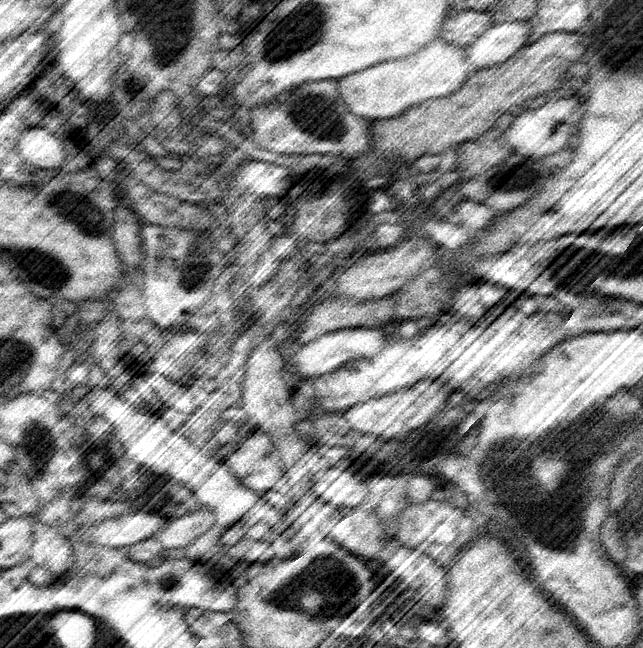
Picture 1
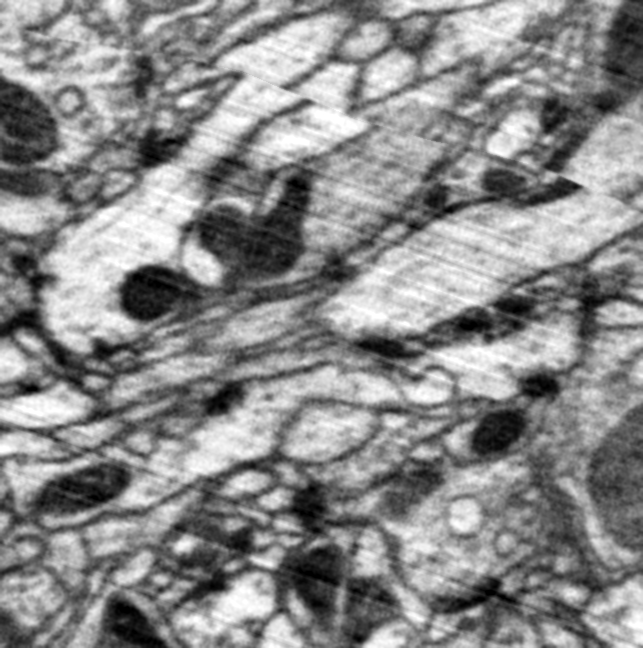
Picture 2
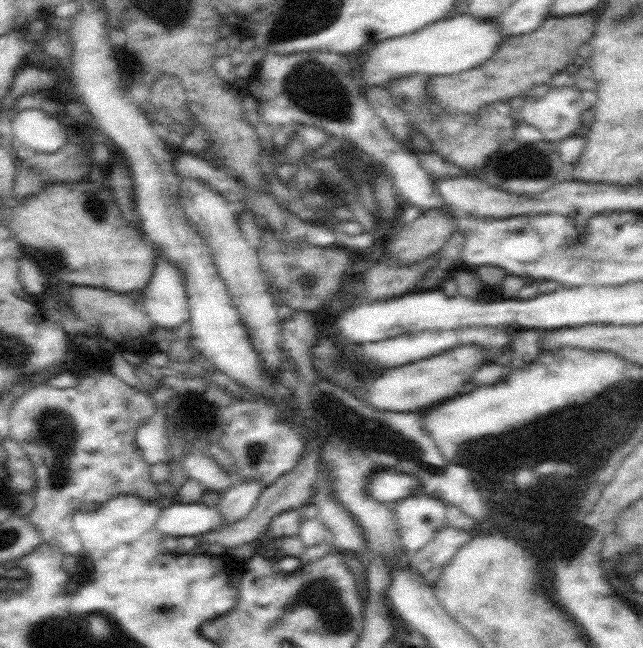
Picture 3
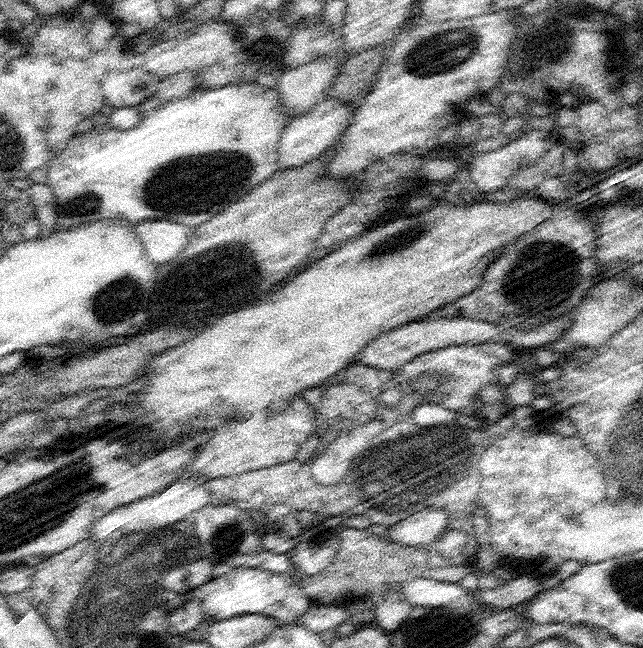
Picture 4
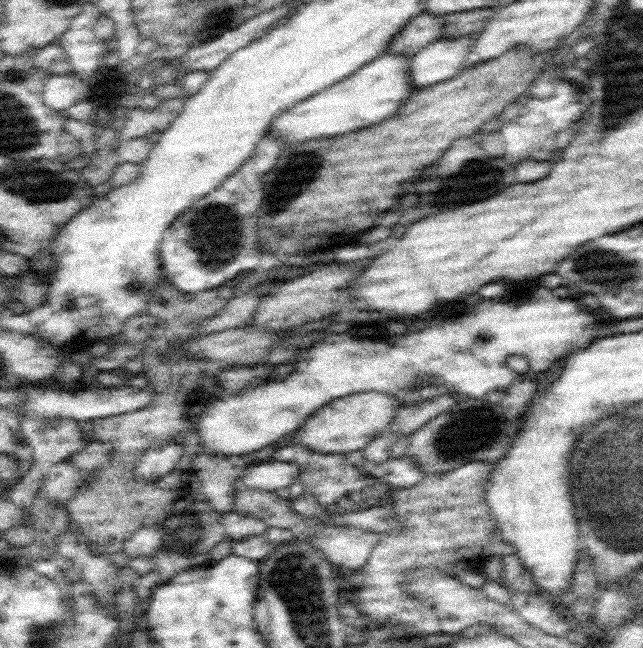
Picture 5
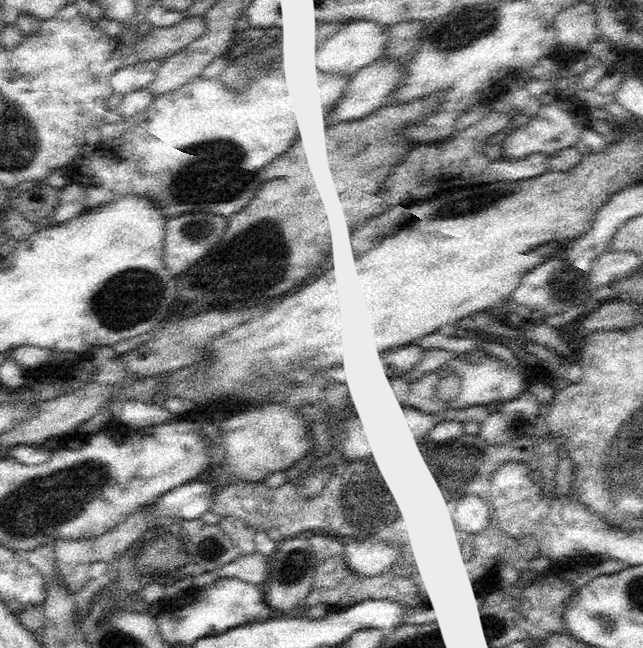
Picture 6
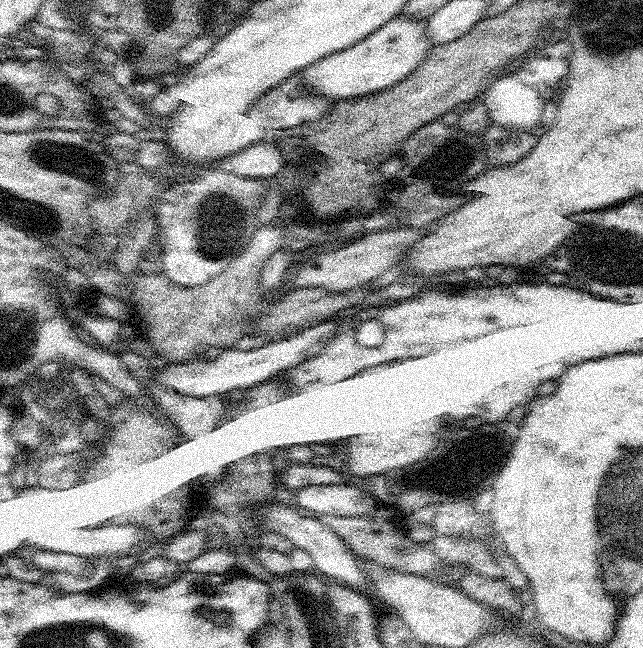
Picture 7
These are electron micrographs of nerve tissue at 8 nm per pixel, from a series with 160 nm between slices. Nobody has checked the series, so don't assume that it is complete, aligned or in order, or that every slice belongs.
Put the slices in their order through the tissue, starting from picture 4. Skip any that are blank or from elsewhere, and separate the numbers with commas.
4, 6, 2, 5, 7, 1, 3

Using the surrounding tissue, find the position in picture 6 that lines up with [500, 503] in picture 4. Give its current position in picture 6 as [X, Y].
[514, 511]

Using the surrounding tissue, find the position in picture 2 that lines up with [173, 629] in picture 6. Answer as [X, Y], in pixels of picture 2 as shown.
[196, 624]

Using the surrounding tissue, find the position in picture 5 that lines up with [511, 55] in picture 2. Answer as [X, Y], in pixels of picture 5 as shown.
[526, 59]

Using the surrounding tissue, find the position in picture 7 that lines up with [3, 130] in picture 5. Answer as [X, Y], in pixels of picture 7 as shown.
[4, 103]

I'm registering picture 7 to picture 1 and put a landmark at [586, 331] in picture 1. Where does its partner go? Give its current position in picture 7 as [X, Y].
[592, 363]

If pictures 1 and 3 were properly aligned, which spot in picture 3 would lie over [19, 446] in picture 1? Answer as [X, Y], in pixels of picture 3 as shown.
[42, 441]

